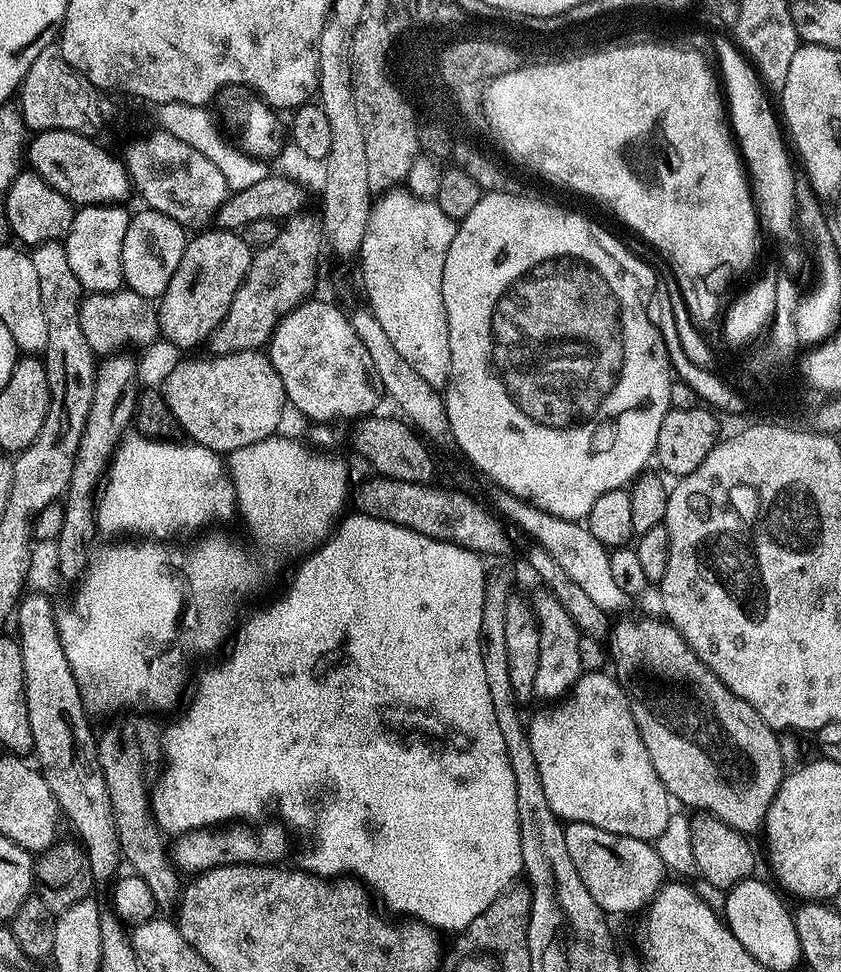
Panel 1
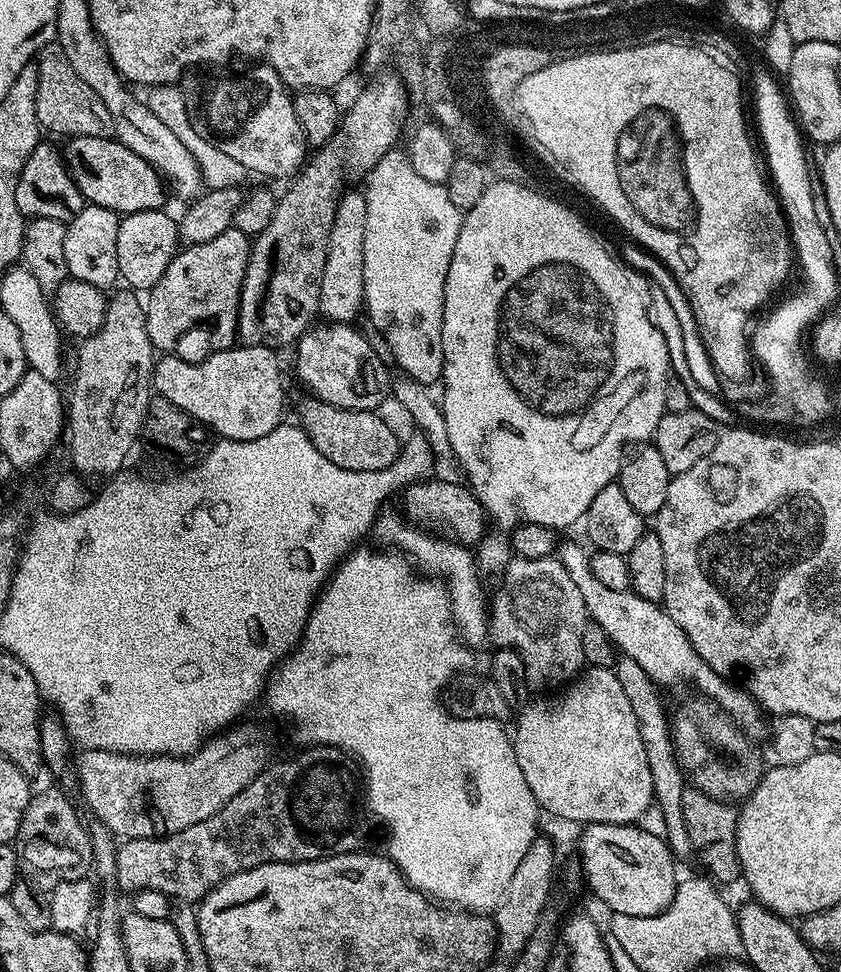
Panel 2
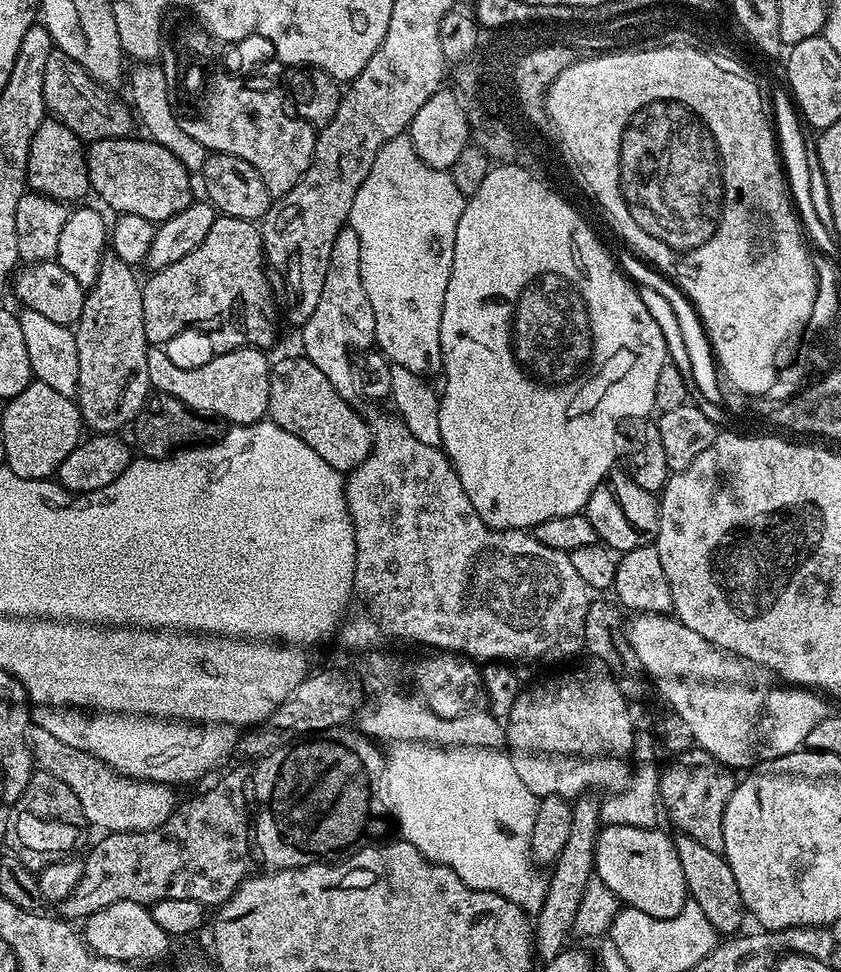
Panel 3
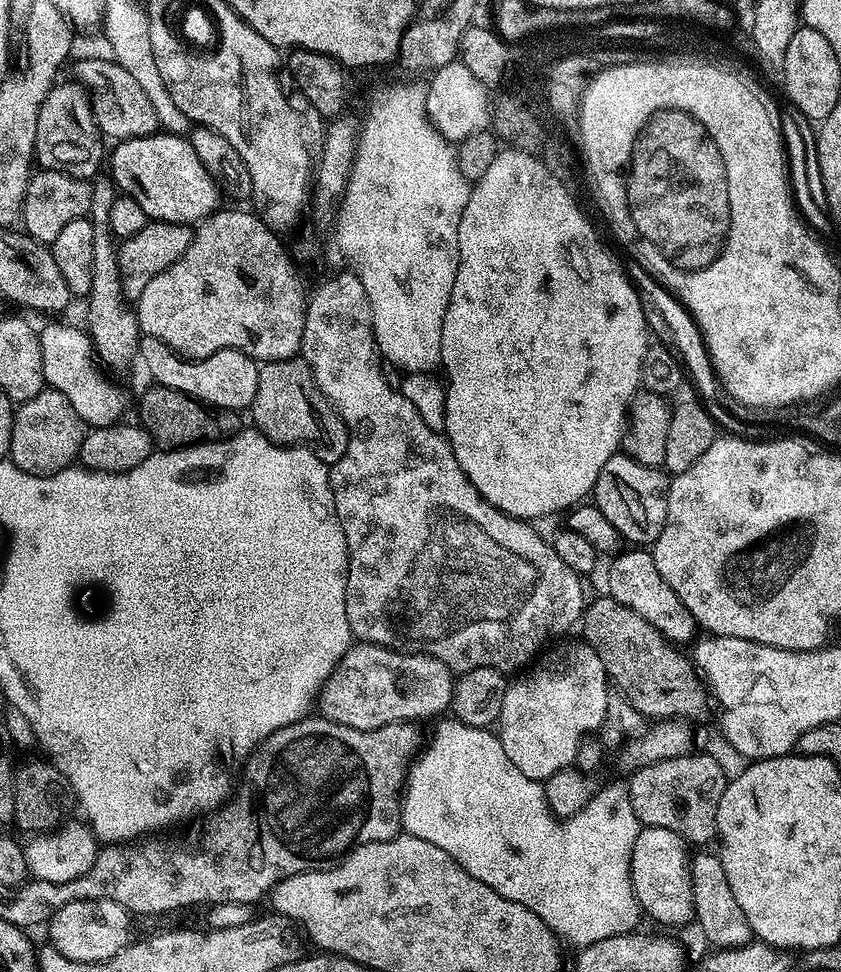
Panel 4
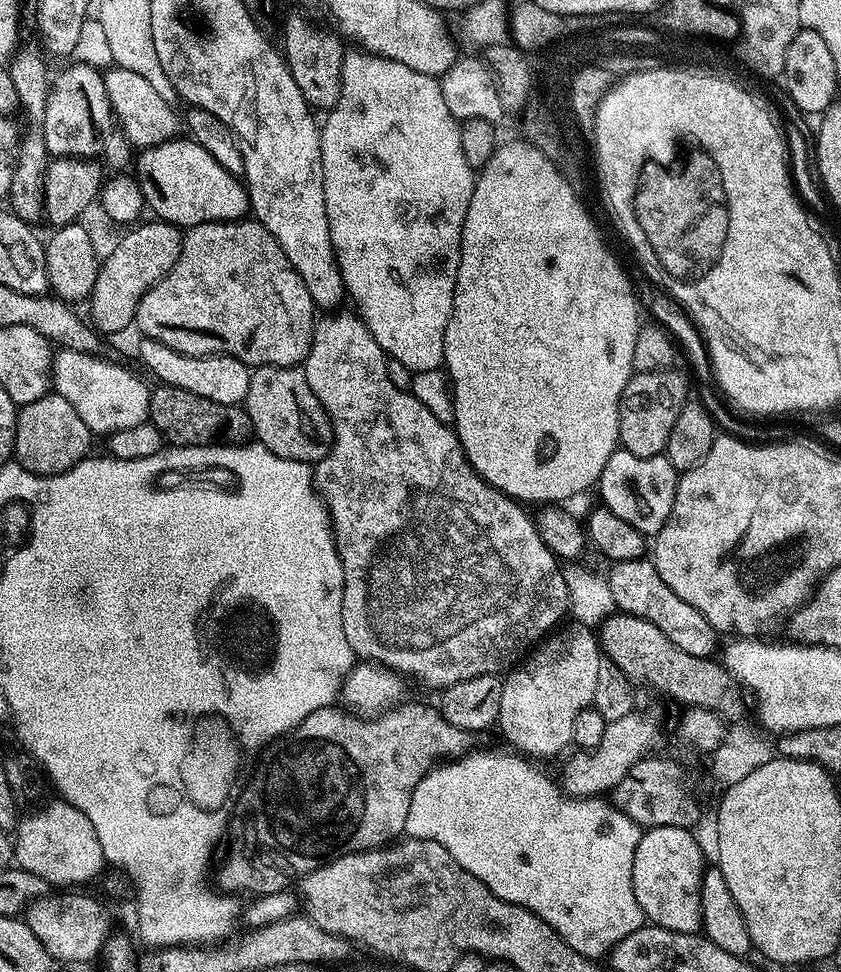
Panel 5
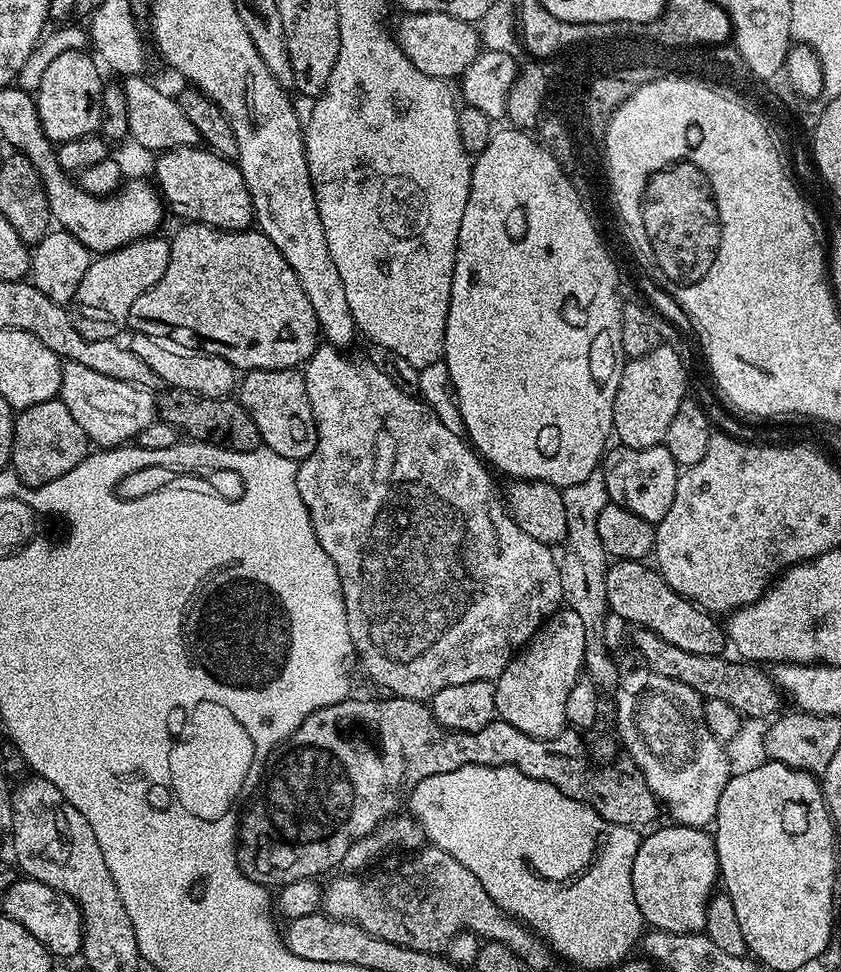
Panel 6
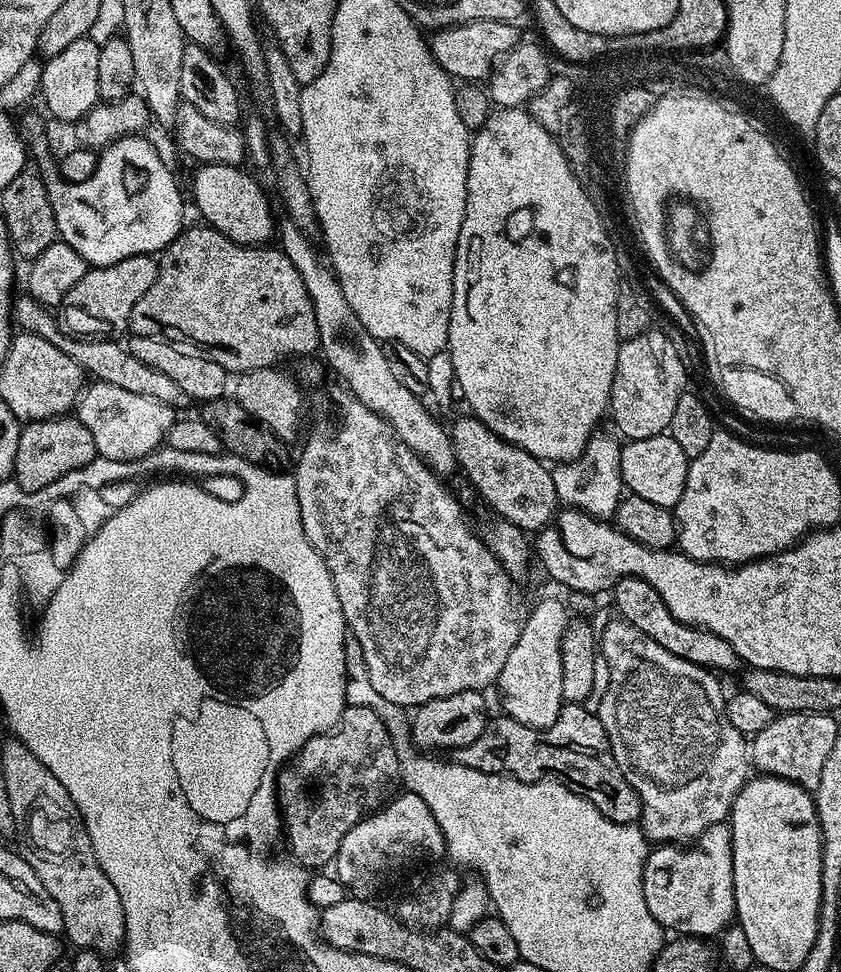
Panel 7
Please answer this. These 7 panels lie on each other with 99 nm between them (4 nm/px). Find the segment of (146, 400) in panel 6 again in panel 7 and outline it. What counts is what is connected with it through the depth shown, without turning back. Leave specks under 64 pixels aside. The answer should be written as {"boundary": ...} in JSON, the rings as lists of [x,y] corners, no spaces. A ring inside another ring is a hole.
{"boundary":[[[101,380],[89,383],[81,391],[74,415],[90,430],[97,457],[105,460],[137,460],[149,456],[161,447],[168,428],[178,418],[177,409],[166,402],[158,402],[158,398],[146,398],[146,394],[121,390]]]}

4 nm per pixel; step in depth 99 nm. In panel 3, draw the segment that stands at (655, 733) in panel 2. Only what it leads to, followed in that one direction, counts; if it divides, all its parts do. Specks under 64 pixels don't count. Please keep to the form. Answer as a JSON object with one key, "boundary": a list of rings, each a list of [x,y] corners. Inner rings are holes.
{"boundary":[[[678,832],[673,835],[673,840],[678,850],[678,860],[682,863],[683,877],[687,880],[689,895],[702,908],[719,935],[732,936],[739,933],[743,920],[746,920],[746,909],[729,863],[721,853],[707,849],[689,835]]]}

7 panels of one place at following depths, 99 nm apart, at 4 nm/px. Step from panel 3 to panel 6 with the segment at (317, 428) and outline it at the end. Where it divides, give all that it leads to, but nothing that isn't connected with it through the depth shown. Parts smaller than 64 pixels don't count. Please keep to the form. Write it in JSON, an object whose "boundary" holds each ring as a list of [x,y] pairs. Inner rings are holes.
{"boundary":[[[279,368],[278,370],[249,371],[248,376],[239,381],[238,399],[240,405],[250,414],[254,426],[258,426],[258,434],[263,447],[274,454],[282,454],[282,458],[290,458],[297,462],[304,460],[316,449],[316,419],[310,410],[310,398],[306,396],[306,382],[303,371],[295,368]]]}

